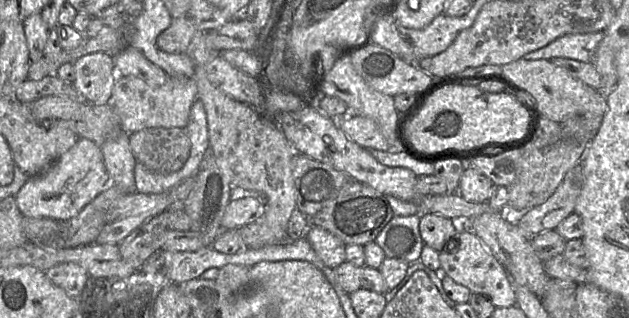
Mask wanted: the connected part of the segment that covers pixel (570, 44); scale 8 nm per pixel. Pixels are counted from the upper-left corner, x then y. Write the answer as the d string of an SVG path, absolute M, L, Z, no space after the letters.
M603 32L565 34L543 48L526 54L526 60L552 60L562 57L581 62L591 62L594 51L602 39Z

